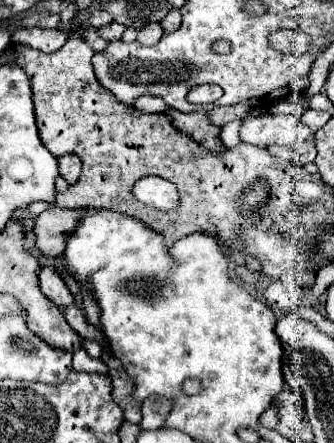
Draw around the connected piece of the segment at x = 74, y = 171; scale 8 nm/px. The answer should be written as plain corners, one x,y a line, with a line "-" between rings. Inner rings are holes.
66,154
66,156
60,156
58,158
58,166
60,166
60,176
68,182
68,184
74,184
80,176
80,170
82,170
82,162
76,154

